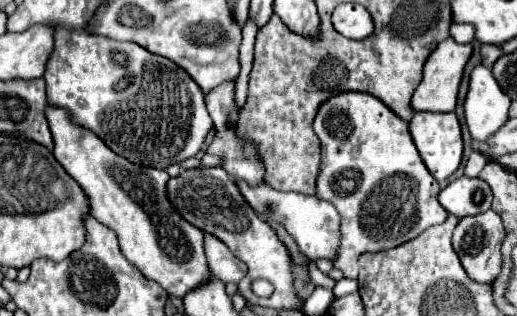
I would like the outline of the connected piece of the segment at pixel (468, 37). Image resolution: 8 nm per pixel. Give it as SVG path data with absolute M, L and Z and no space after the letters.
M451 23L451 37L457 43L471 43L475 39L475 27L469 23Z

